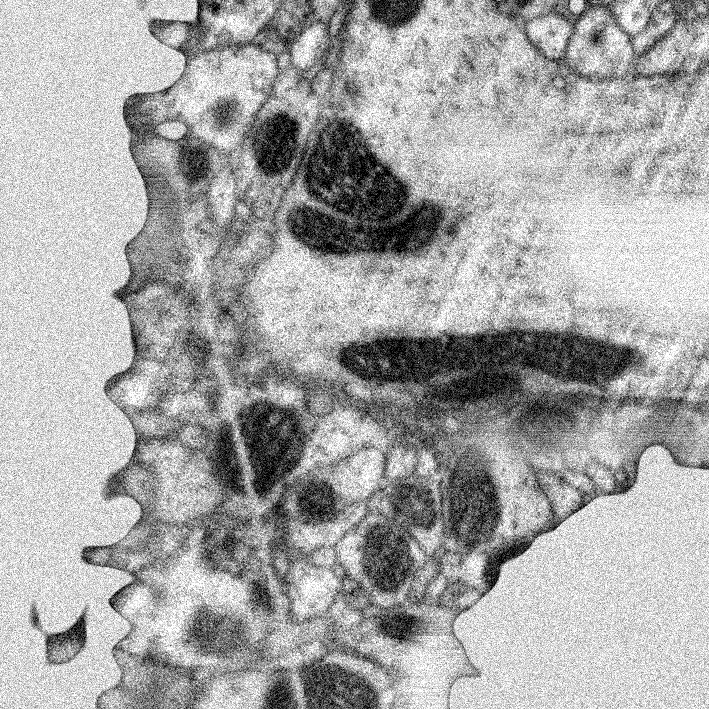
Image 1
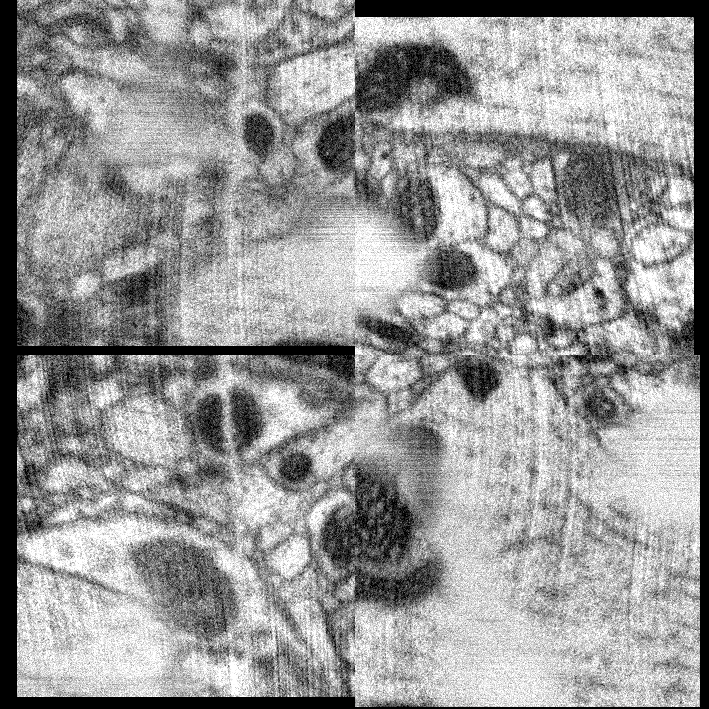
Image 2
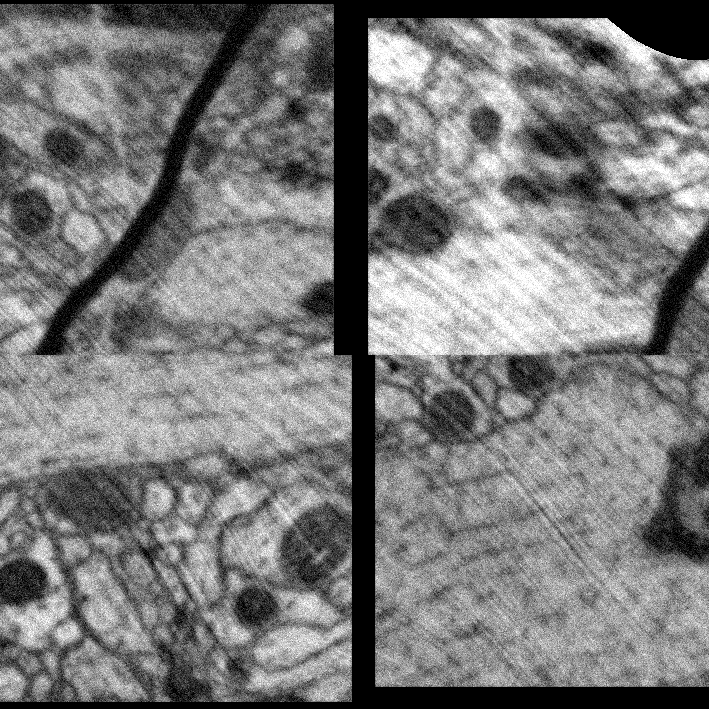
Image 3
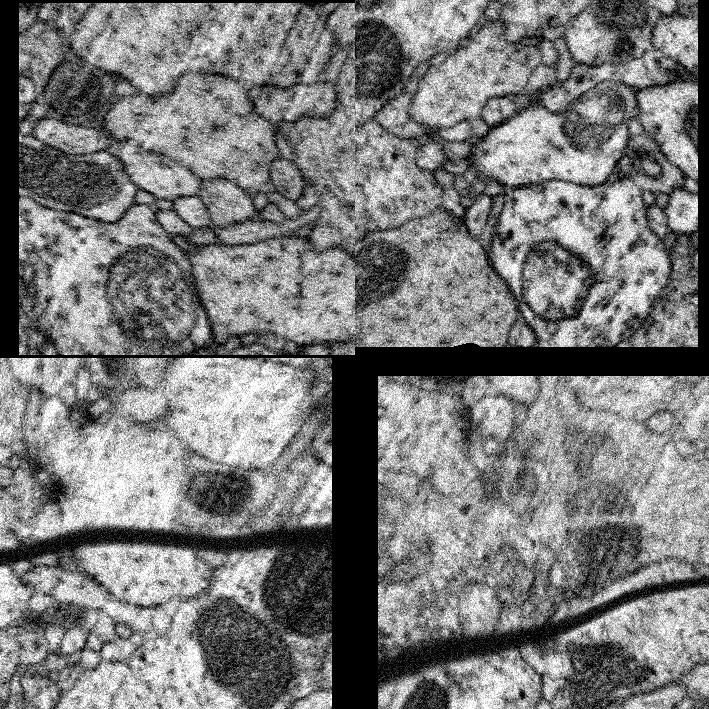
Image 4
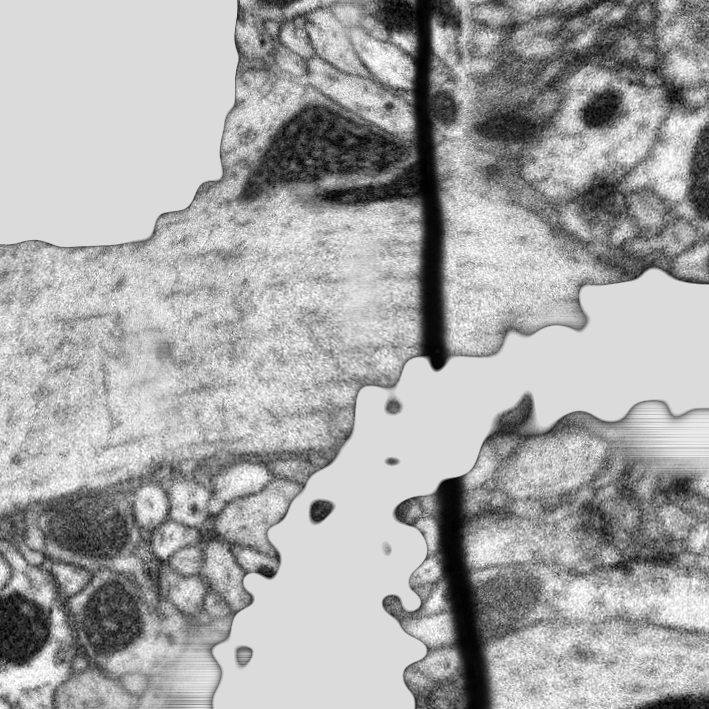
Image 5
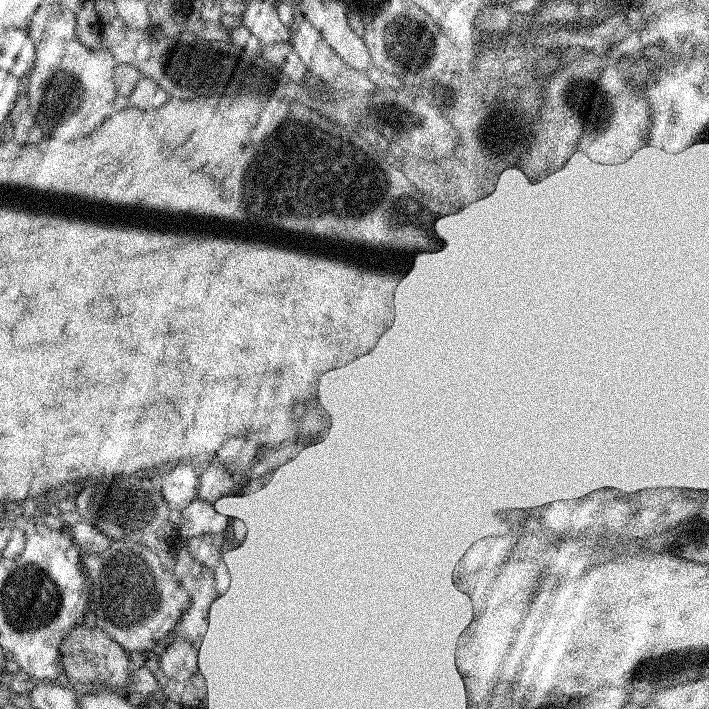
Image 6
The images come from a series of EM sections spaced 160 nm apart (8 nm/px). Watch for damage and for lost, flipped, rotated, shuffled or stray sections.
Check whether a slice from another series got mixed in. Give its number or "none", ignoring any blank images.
4

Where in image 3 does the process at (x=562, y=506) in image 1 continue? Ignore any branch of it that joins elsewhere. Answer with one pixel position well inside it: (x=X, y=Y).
(x=200, y=572)

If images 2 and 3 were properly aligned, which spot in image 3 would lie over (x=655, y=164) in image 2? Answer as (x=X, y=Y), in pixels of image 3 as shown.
(x=16, y=475)

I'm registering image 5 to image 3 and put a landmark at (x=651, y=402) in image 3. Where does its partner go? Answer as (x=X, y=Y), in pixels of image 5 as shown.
(x=286, y=78)

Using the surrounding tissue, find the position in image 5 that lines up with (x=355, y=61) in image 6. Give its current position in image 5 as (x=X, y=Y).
(x=383, y=69)

